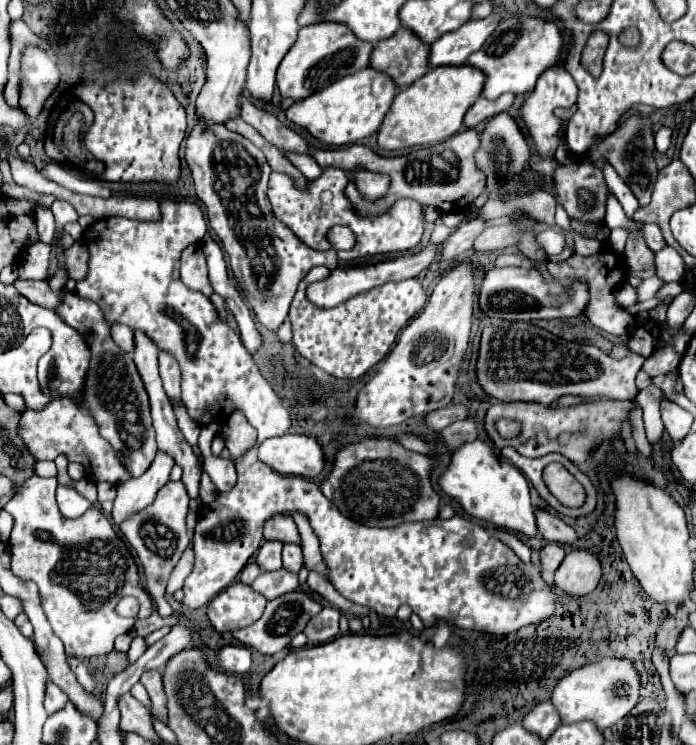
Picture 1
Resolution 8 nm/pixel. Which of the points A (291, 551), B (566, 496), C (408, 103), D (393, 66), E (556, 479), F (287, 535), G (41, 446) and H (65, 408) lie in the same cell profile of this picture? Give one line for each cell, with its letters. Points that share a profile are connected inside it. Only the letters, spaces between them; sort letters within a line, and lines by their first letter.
A
B E
C
D
F
G H

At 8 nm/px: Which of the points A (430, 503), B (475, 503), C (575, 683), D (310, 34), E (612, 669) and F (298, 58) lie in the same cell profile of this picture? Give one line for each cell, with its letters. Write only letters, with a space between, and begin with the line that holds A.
A
B
C E
D F

